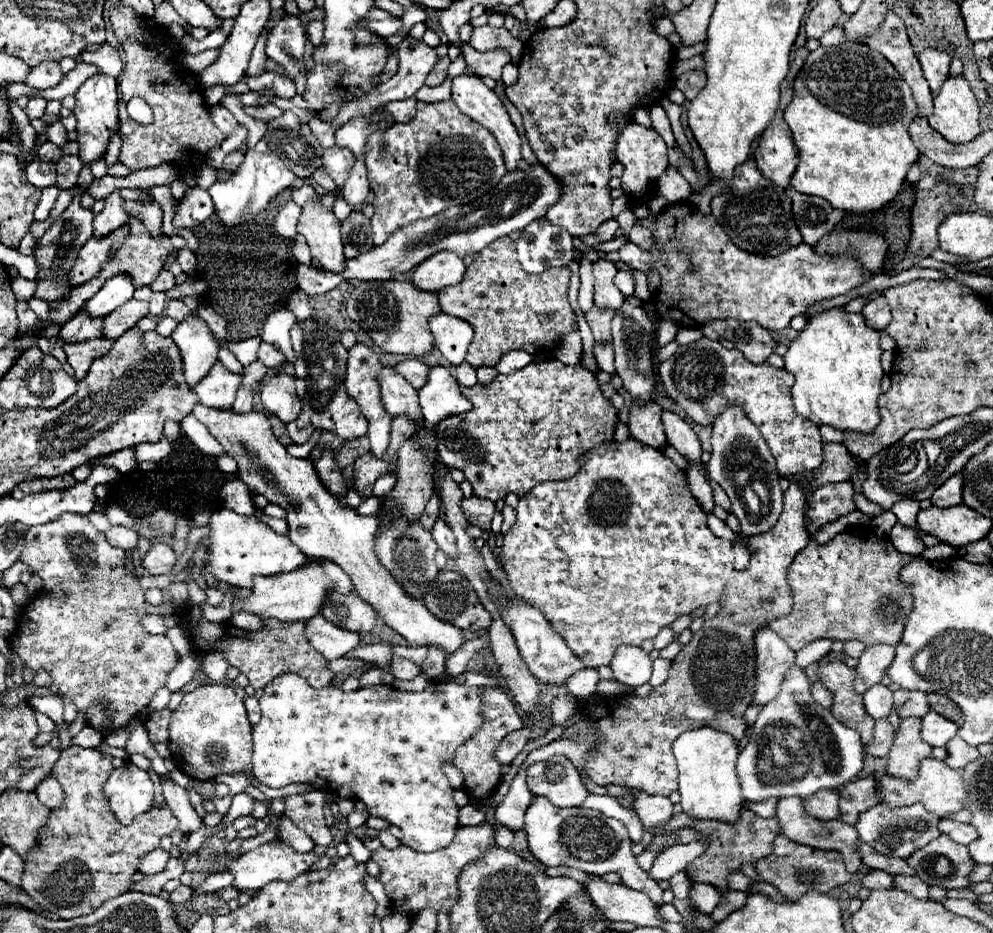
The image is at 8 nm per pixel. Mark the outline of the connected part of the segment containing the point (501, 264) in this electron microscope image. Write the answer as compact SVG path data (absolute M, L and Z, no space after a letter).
M507 236L485 246L467 268L465 280L439 292L441 310L473 326L475 336L465 360L481 368L495 366L511 350L525 350L533 356L551 352L569 332L577 330L575 312L567 302L569 276L569 268L549 268L543 274L525 272L517 260L515 242Z

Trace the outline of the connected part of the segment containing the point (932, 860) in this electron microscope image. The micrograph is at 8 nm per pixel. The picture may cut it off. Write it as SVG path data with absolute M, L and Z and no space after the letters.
M943 834L917 850L907 862L925 884L935 884L945 890L967 888L975 868L975 860L969 856L967 846L961 846Z

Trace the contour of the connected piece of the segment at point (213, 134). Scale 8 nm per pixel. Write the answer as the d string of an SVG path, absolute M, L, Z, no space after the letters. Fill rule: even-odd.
M123 2L109 10L109 20L111 20L111 28L121 44L121 50L123 50L123 72L119 74L119 80L117 80L117 86L121 92L121 98L119 98L119 136L121 136L119 162L129 168L129 174L143 170L143 168L155 168L161 164L175 166L179 170L179 174L185 170L195 170L195 162L199 162L201 156L207 156L209 150L219 146L227 136L223 132L219 132L219 128L211 122L209 108L203 98L203 88L201 88L197 76L179 64L179 60L177 60L179 40L169 36L167 28L157 26L147 16L139 16L131 6L127 6ZM133 96L143 96L145 102L151 106L153 124L145 126L127 116L125 104Z

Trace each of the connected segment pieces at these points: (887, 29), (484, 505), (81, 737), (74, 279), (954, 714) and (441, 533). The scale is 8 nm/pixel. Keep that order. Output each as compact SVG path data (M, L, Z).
M887 10L887 14L885 14L885 20L881 22L881 28L875 32L875 34L871 34L871 36L865 36L863 40L859 40L861 44L867 44L869 48L873 48L875 52L879 52L881 56L885 56L893 66L895 66L895 70L901 74L901 78L911 86L911 90L913 90L913 98L915 98L915 102L917 102L918 107L918 116L928 118L933 113L933 96L932 93L929 92L929 84L927 84L927 80L925 80L925 76L923 76L923 70L921 70L921 66L919 66L919 60L917 60L917 56L915 56L915 52L913 52L913 46L911 46L911 42L909 42L909 38L907 38L907 30L905 30L905 24L903 24L903 20L893 12L893 10Z
M471 496L471 498L465 498L461 506L465 510L465 516L467 516L469 524L475 524L481 530L491 532L491 518L495 514L495 504L493 502L485 500L485 498Z
M85 726L85 728L71 740L71 744L79 744L79 746L85 746L85 748L97 748L101 742L103 742L103 736L101 736L97 730L93 730L91 726Z
M117 228L115 232L111 232L109 236L101 238L101 240L87 240L85 246L81 248L73 268L69 270L69 276L67 276L67 282L69 286L79 286L79 284L85 284L87 280L91 280L93 276L99 274L103 262L109 260L109 252L111 252L111 244L117 242L117 240L123 240L125 234L129 234L127 228Z
M929 694L929 704L931 704L931 710L935 710L937 714L941 714L941 716L953 720L953 722L957 722L959 726L963 724L963 712L947 696L943 696L943 694Z
M439 518L437 522L435 522L435 526L433 526L433 538L435 538L435 542L439 544L439 548L451 558L451 560L457 560L457 556L459 556L459 550L457 550L457 544L455 544L455 536L453 536L453 532L451 532L451 528Z

